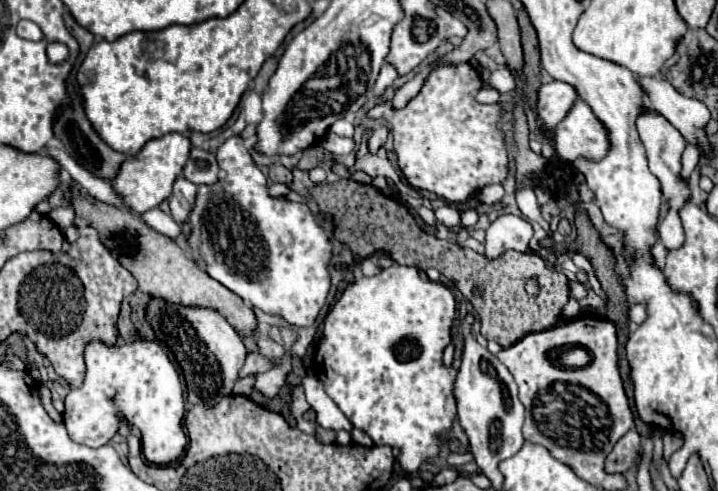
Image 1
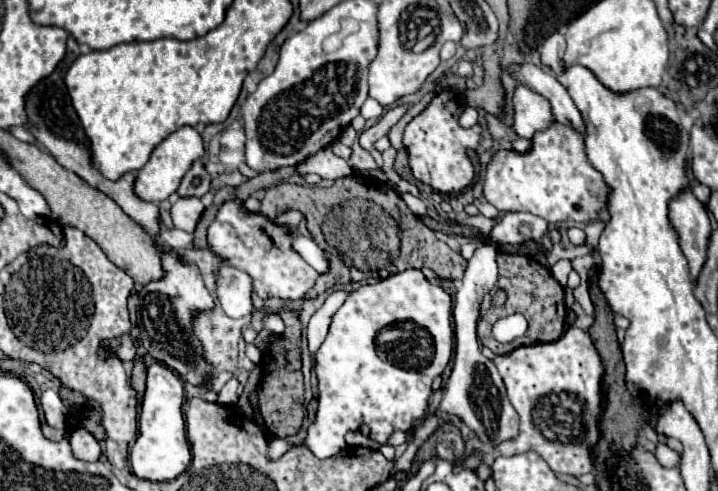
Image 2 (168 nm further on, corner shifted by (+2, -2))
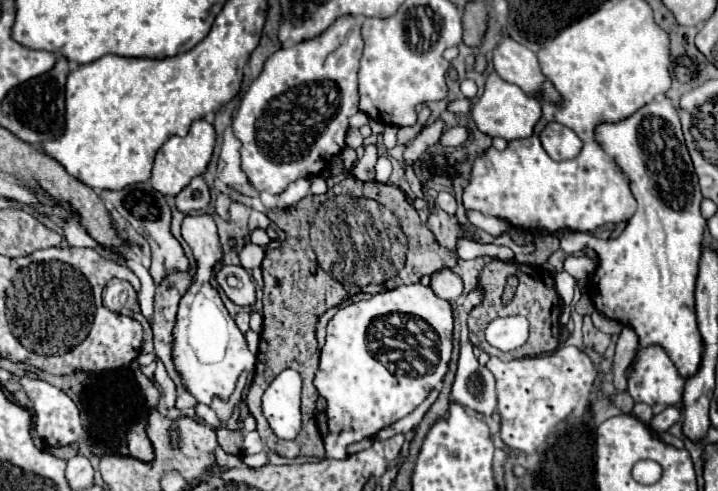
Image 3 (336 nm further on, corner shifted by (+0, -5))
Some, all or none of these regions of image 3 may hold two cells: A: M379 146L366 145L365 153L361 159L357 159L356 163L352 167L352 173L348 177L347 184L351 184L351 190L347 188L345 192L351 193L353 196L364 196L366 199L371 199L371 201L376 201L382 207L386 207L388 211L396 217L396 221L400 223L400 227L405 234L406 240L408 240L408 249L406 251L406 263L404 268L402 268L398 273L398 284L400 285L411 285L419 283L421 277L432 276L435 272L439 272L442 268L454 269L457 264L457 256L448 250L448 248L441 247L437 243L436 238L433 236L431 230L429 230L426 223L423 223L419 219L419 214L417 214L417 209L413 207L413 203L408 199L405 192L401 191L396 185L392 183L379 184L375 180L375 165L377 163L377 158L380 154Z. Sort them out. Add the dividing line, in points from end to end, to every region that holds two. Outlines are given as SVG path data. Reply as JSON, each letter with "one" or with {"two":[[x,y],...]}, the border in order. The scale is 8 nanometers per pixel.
{"A":{"two":[[351,175],[363,181],[374,181]]}}

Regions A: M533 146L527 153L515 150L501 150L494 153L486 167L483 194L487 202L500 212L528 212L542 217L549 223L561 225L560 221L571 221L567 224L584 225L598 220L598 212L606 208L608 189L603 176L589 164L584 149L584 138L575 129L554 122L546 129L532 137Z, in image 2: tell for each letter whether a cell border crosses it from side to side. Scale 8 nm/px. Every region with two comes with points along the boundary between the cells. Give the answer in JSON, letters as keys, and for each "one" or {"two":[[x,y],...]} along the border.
{"A":"one"}

